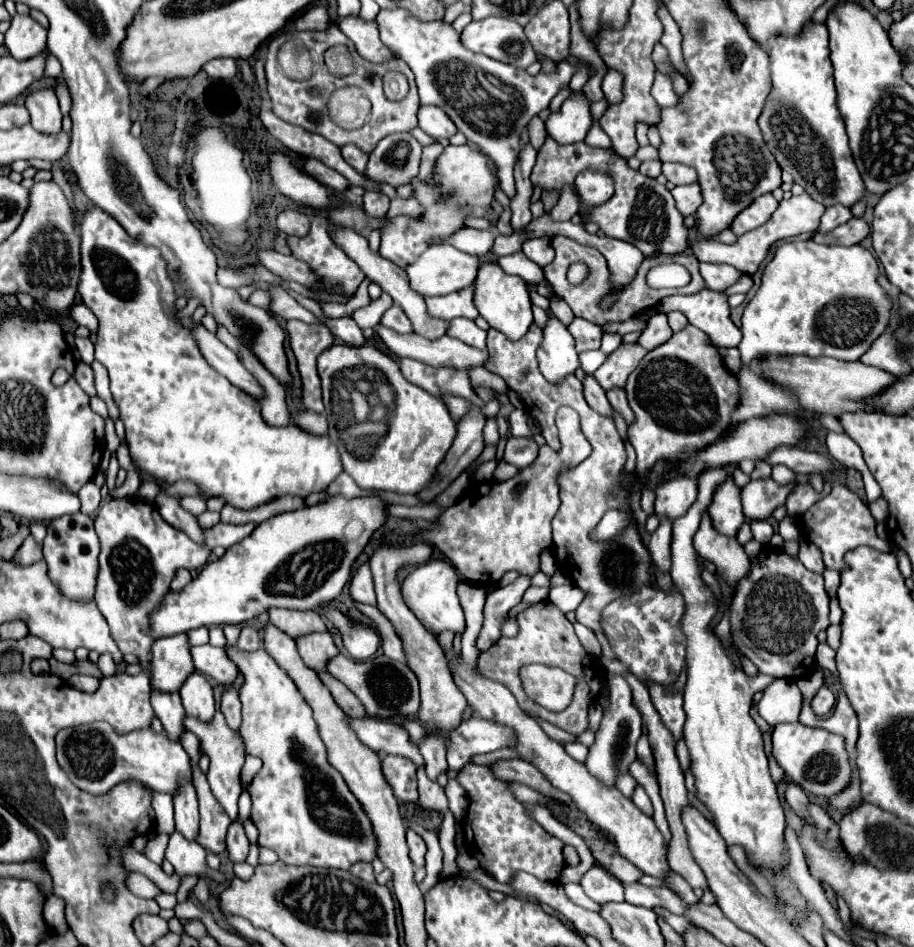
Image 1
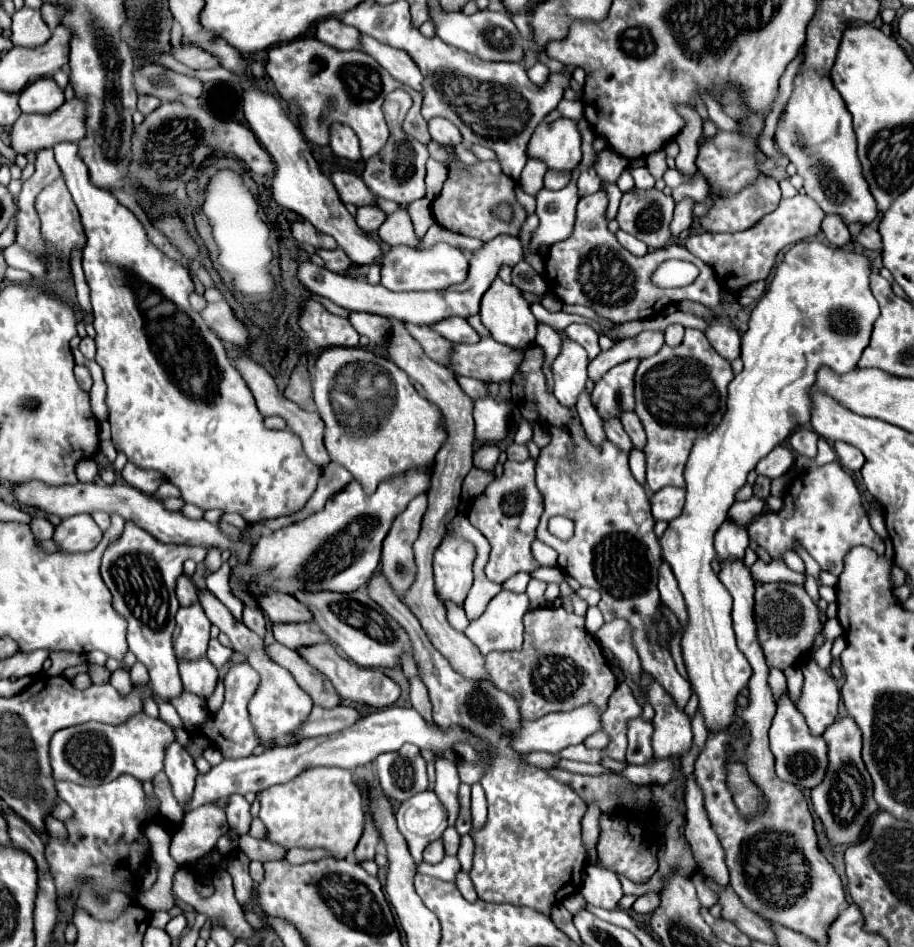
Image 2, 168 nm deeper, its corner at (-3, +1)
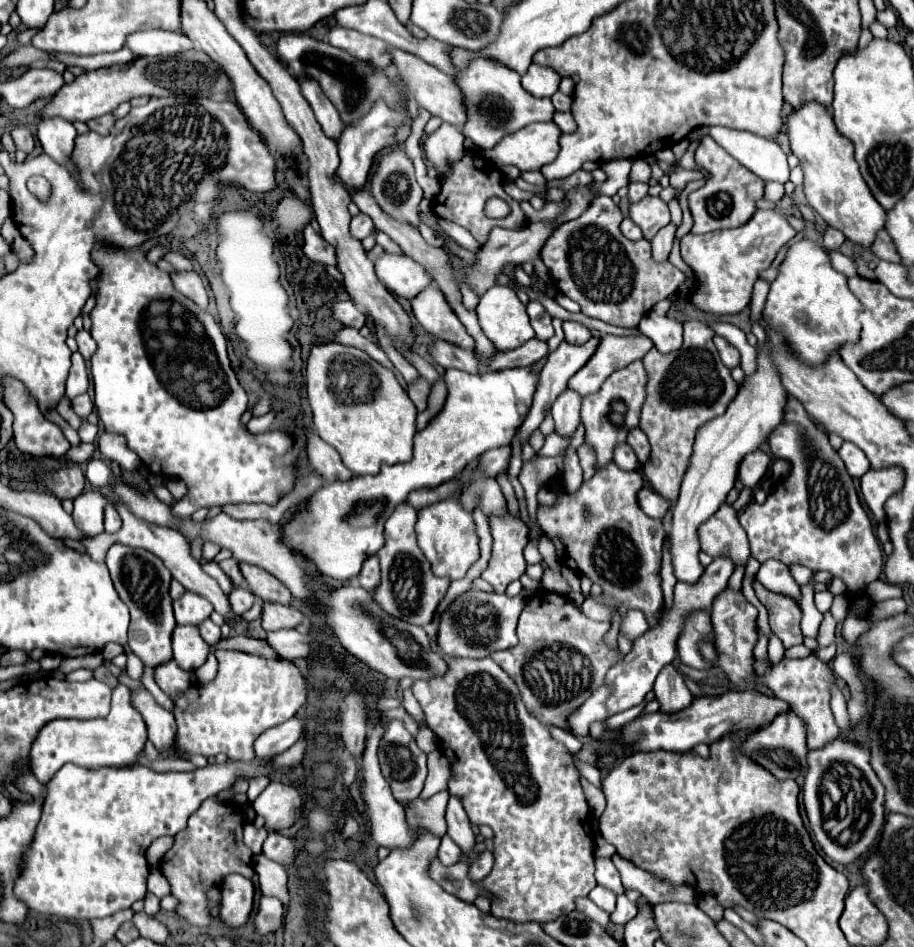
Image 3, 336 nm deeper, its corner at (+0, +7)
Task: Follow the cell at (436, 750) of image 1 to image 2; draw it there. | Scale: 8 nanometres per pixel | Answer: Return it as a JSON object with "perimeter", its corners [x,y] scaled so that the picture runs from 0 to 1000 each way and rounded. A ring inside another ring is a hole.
{"perimeter":[[[480,800],[476,805],[478,811],[478,826],[476,826],[476,838],[480,845],[487,849],[491,857],[491,872],[498,872],[502,864],[502,819],[500,819],[500,809],[498,805],[491,805],[487,800]]]}

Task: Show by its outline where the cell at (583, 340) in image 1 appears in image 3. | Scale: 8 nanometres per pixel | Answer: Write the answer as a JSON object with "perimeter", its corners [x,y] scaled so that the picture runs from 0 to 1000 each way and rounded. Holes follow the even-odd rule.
{"perimeter":[[[619,338],[617,340],[617,355],[619,355],[619,361],[624,361],[624,363],[639,363],[648,357],[648,351],[632,340]]]}

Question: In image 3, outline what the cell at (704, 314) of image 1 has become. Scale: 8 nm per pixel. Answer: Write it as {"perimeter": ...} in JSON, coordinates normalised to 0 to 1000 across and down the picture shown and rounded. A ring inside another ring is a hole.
{"perimeter":[[[781,355],[781,363],[783,363],[786,372],[788,372],[790,382],[792,382],[796,389],[803,389],[803,386],[810,384],[810,374],[807,374],[807,370],[805,370],[794,357],[790,357],[790,355]]]}

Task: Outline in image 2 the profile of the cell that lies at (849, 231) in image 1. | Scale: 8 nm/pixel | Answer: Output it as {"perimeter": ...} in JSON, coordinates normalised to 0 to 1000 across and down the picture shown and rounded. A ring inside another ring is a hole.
{"perimeter":[[[946,239],[944,243],[942,243],[942,247],[938,249],[938,253],[935,253],[938,258],[942,258],[944,262],[949,262],[949,264],[966,264],[964,260],[966,260],[966,256],[964,256],[964,249],[962,249],[962,243],[960,241],[953,241],[953,239]]]}

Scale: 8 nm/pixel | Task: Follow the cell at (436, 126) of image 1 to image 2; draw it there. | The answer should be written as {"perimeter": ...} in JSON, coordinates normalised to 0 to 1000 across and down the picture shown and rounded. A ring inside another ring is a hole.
{"perimeter":[[[487,125],[472,127],[469,129],[469,139],[472,139],[472,146],[482,154],[498,154],[498,152],[504,150],[504,141],[498,135],[498,131],[493,131]]]}

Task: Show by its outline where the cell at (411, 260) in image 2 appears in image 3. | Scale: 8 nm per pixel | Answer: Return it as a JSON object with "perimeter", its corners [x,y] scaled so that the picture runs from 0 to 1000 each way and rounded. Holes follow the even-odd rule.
{"perimeter":[[[422,266],[411,272],[409,281],[416,298],[425,306],[429,306],[429,310],[440,313],[444,317],[455,315],[464,304],[470,302],[470,298],[475,298],[473,289],[446,268]]]}

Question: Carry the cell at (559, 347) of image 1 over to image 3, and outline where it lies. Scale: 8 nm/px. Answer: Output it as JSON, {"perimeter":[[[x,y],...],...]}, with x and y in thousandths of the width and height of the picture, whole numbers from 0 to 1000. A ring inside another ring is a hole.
{"perimeter":[[[619,410],[604,427],[604,439],[608,446],[608,456],[613,460],[626,460],[630,450],[635,448],[635,416],[630,412]]]}

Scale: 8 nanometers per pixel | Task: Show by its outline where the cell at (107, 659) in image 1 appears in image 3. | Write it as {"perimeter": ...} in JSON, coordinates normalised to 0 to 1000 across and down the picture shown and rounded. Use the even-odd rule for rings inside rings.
{"perimeter":[[[129,722],[123,729],[123,750],[116,758],[57,760],[44,771],[39,784],[35,786],[33,796],[35,815],[46,828],[53,828],[57,819],[74,805],[96,813],[107,813],[112,809],[127,809],[127,811],[147,809],[153,803],[153,794],[158,792],[160,781],[162,781],[160,762],[144,743],[144,729],[136,722]]]}

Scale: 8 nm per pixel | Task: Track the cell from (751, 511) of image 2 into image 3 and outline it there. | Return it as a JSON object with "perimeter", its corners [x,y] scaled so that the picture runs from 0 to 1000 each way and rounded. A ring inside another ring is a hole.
{"perimeter":[[[790,532],[781,543],[781,547],[786,551],[779,551],[777,547],[764,560],[768,583],[777,587],[796,585],[805,598],[810,593],[816,596],[821,587],[821,579],[818,579],[816,562],[807,551],[807,541],[799,532]]]}

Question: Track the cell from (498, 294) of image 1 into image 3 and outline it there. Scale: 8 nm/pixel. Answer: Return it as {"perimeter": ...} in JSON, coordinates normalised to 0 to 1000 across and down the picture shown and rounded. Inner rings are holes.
{"perimeter":[[[538,302],[525,315],[521,332],[527,351],[545,370],[558,370],[584,355],[575,323],[567,317],[558,302]]]}

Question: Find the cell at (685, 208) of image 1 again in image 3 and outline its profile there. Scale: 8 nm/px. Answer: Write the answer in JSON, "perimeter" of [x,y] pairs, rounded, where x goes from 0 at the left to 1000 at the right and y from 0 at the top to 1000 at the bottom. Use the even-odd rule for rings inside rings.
{"perimeter":[[[731,237],[731,239],[726,239],[726,241],[713,251],[713,264],[716,264],[716,272],[718,272],[718,275],[731,272],[733,264],[735,264],[737,247],[740,247],[740,237]]]}

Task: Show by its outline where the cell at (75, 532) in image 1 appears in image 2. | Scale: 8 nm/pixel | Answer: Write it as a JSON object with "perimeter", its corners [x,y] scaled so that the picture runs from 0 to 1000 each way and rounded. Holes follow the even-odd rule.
{"perimeter":[[[100,543],[75,545],[60,560],[60,572],[67,577],[67,583],[97,583],[111,572],[111,568],[113,568],[113,562],[104,553],[104,549],[100,549]]]}

